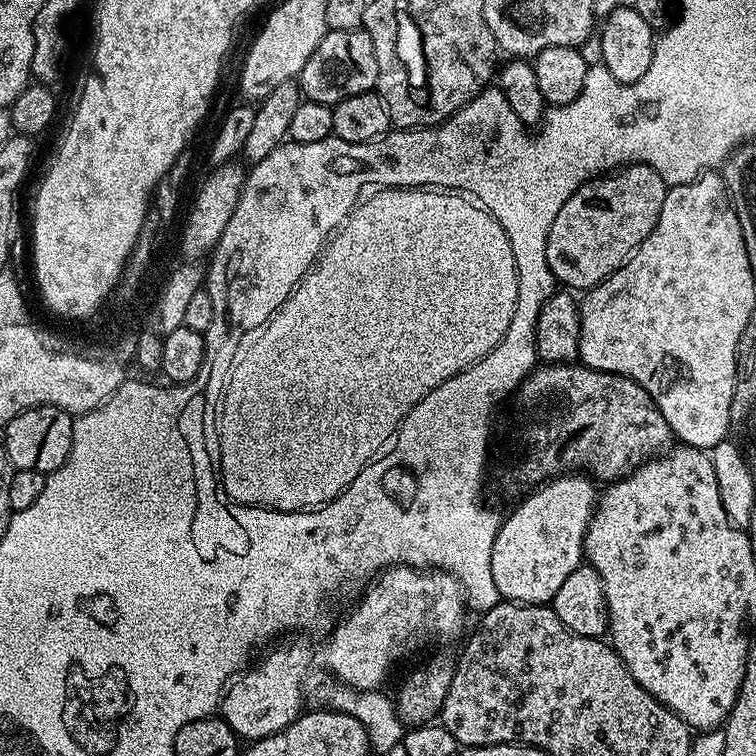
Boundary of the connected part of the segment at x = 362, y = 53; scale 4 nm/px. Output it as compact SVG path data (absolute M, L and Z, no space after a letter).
M355 28L328 32L322 42L318 42L314 54L306 58L298 83L303 99L331 106L342 102L342 98L373 91L377 78L378 58L374 58L374 42L368 32Z

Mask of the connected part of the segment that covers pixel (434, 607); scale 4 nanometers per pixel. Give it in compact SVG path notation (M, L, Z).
M403 566L385 568L363 589L356 602L356 609L327 633L328 641L324 644L325 666L336 675L335 679L339 683L347 684L350 688L379 689L380 683L391 674L392 667L403 656L408 656L419 648L428 648L431 644L450 640L464 628L466 597L460 583L449 572Z

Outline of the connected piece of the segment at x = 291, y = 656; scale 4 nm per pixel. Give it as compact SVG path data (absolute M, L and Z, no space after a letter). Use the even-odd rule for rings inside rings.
M304 644L275 648L268 650L273 652L265 651L264 660L257 659L243 675L233 679L221 699L219 715L241 741L251 742L278 734L278 730L290 726L290 722L302 714L300 699L304 696L304 679L308 676L312 652Z

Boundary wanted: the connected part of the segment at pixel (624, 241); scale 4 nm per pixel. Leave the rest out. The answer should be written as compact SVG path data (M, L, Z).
M625 164L614 172L601 174L595 180L585 180L584 185L558 210L554 226L546 238L546 262L552 271L553 281L560 280L565 289L587 290L601 284L606 277L614 274L628 263L636 247L654 230L658 214L662 214L662 202L666 198L669 185L662 182L660 175L649 164Z

